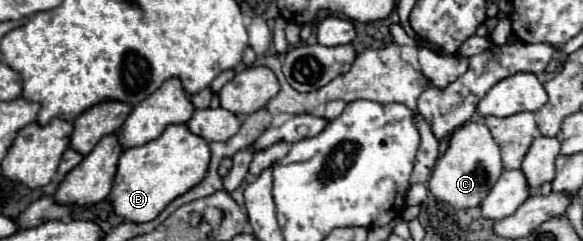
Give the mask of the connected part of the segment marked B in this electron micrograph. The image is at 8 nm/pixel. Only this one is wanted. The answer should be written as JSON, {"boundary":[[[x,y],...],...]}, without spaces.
{"boundary":[[[185,123],[169,125],[157,139],[139,147],[125,149],[119,159],[117,179],[111,191],[115,213],[135,223],[155,219],[175,197],[187,193],[205,179],[209,161],[209,143],[203,137],[191,133]]]}

